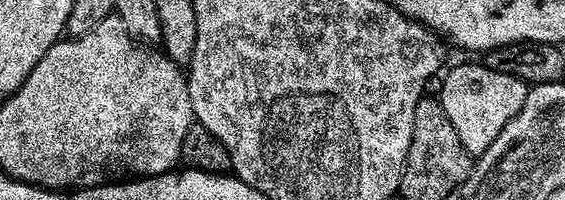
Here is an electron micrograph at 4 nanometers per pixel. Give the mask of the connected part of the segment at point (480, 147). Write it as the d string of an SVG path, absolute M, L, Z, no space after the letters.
M466 62L463 66L454 66L442 74L443 92L440 97L444 112L448 112L448 120L452 120L452 128L456 128L456 136L460 136L460 144L471 156L477 156L490 147L492 140L504 132L504 128L524 108L527 83L516 76L504 72L492 72L492 68Z

